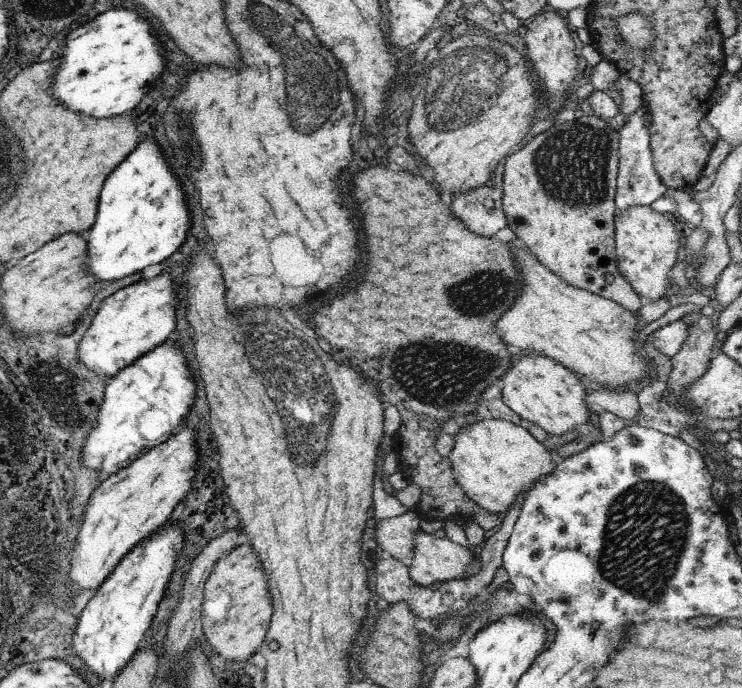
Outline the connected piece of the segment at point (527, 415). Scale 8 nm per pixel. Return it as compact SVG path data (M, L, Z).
M518 354L511 369L501 378L502 400L520 418L538 424L547 434L564 434L574 430L582 424L589 422L592 408L586 402L588 388L582 384L581 375L567 369L563 364L557 363L553 358L538 355L536 359L529 358L525 354Z

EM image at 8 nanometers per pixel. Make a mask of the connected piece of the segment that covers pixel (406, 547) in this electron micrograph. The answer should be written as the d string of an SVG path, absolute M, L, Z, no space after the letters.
M410 510L375 524L376 542L399 561L408 563L415 555L415 538L419 533L419 514Z

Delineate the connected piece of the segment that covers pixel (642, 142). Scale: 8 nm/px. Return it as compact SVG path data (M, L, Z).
M645 105L629 116L628 121L619 130L619 165L617 170L617 187L615 205L618 212L631 206L650 205L667 191L667 186L656 172L653 154L649 143L649 113Z

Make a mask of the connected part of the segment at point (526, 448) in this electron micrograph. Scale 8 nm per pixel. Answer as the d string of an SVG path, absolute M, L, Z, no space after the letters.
M486 419L472 425L462 426L461 431L455 435L455 446L449 459L457 483L462 490L486 512L504 516L510 512L517 499L530 490L531 486L543 476L551 473L558 459L554 452L547 450L532 434L521 426L502 419Z

